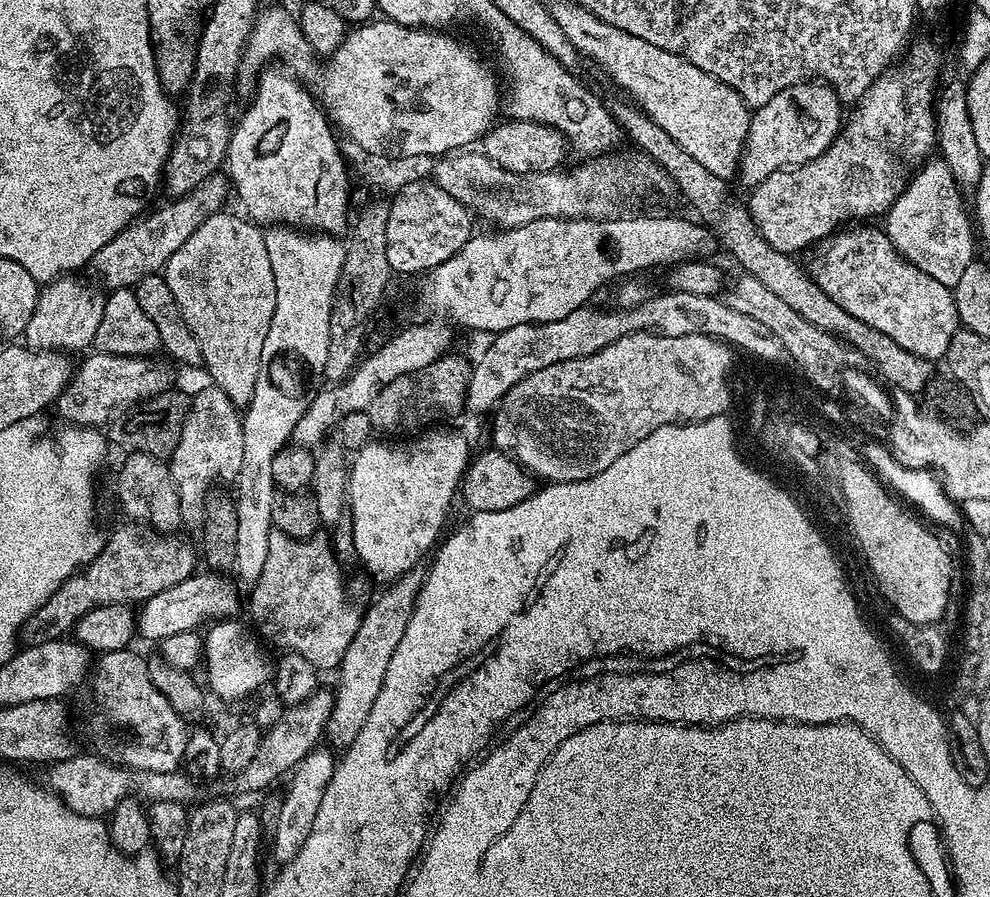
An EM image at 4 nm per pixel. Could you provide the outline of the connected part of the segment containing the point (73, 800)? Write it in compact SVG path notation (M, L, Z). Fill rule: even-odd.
M74 754L70 759L57 761L49 769L49 787L68 808L83 816L105 817L114 811L123 799L131 797L150 804L156 801L174 801L188 806L198 794L197 790L192 788L192 777L183 771L138 771L113 765L96 754L90 754Z

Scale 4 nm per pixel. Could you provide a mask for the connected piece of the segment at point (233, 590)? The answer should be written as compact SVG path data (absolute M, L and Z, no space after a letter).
M196 572L188 576L168 590L162 590L158 595L143 601L137 613L137 633L139 637L152 640L156 643L164 641L174 634L196 630L203 622L209 620L223 620L238 613L240 604L239 587L237 583L227 575L217 572Z

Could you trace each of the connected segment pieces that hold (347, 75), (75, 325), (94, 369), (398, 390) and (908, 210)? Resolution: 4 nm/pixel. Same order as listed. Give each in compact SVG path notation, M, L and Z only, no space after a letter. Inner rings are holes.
M376 18L371 22L361 23L359 26L347 33L344 41L336 47L335 50L327 57L328 65L320 72L320 77L316 80L316 88L319 103L322 105L329 121L341 133L345 132L347 139L374 155L386 156L404 156L426 154L439 158L445 154L455 153L457 150L467 149L472 144L479 141L488 132L493 124L497 123L498 115L502 108L502 92L496 89L496 76L488 69L488 64L484 60L480 60L480 56L476 52L472 52L472 48L468 44L463 44L456 36L447 36L449 33L444 30L429 30L426 28L407 28L401 24L395 24L387 18Z
M69 274L40 288L34 314L30 314L30 322L22 334L23 343L27 347L38 352L73 354L72 352L80 351L83 353L95 345L98 322L102 322L106 296L99 287L91 288L90 285L75 280L76 278L75 275Z
M98 351L88 355L83 357L85 360L73 371L72 381L62 390L54 405L54 412L64 419L61 421L65 425L99 429L117 414L139 406L152 396L167 392L173 387L167 366L159 364L156 358L114 356Z
M444 354L440 359L414 373L398 377L378 390L367 414L373 429L384 432L412 434L427 429L437 422L444 422L447 416L456 416L465 411L464 399L470 382L472 364L460 356Z
M943 158L935 159L919 165L920 173L907 181L904 191L890 205L886 213L886 231L892 245L911 264L918 266L922 274L930 274L930 278L938 278L947 288L955 289L966 266L974 262L974 220L969 205L968 208L964 205L965 193L950 174L950 166L946 166Z

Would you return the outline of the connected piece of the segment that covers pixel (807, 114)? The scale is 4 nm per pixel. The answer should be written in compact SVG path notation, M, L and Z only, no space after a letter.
M805 82L778 90L766 106L752 112L744 152L740 155L738 180L751 190L778 170L796 168L821 156L840 135L840 111L842 105L836 91L823 82Z

